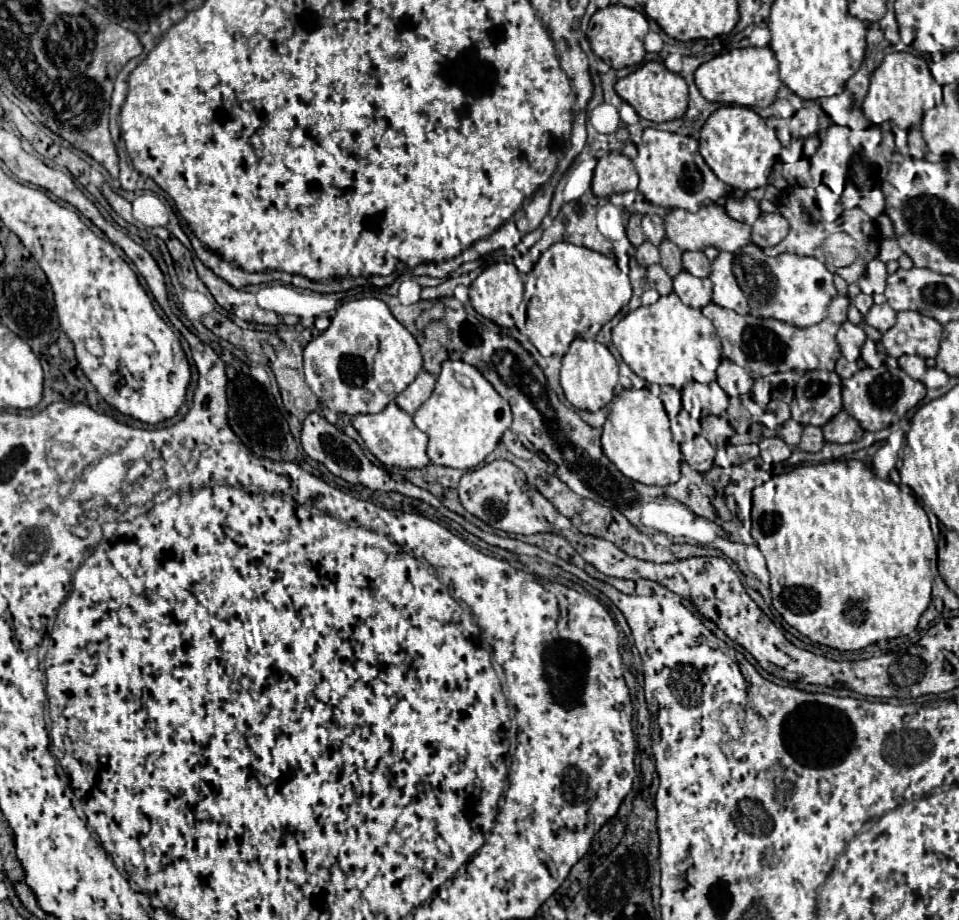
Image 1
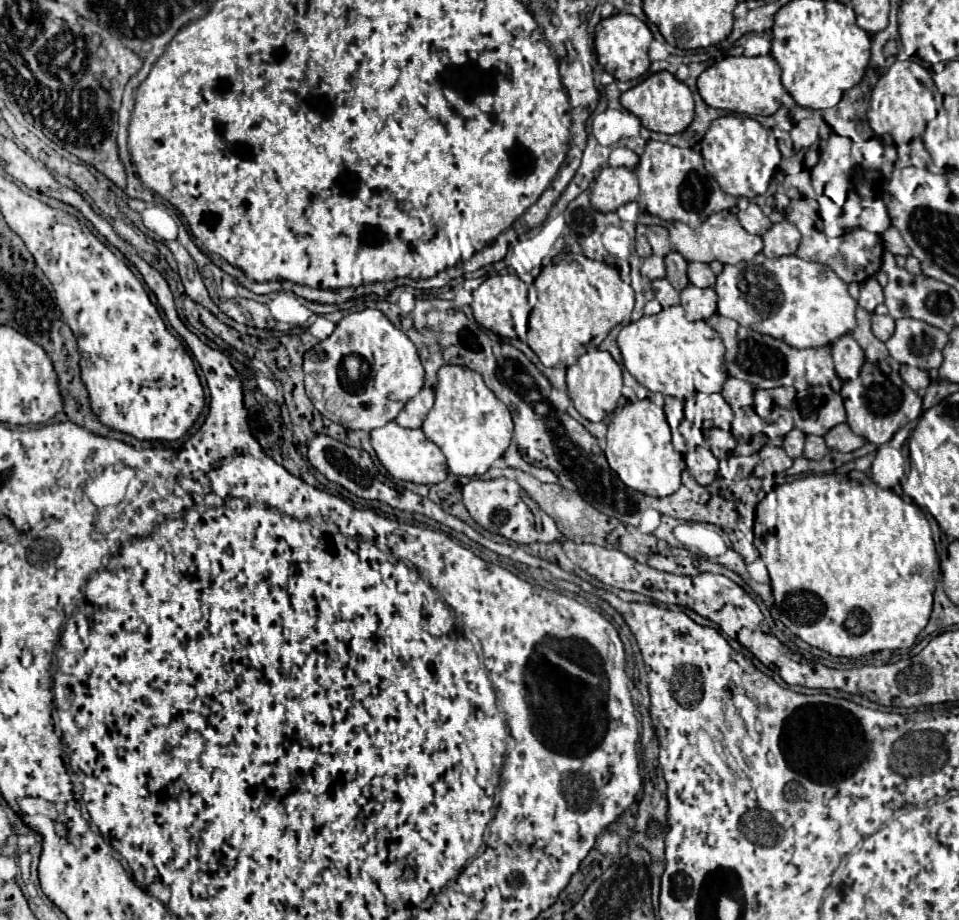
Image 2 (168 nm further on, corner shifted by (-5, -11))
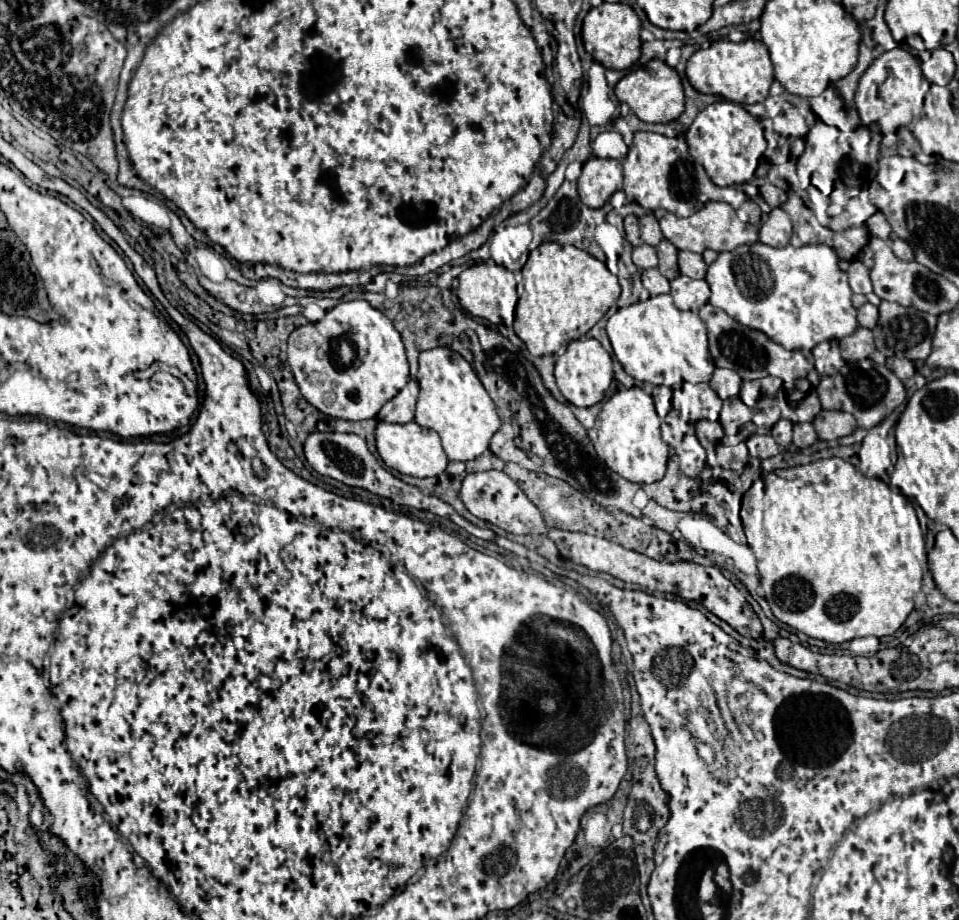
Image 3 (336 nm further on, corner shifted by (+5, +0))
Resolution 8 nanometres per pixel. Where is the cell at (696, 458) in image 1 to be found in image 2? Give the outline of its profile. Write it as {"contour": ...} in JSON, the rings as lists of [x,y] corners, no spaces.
{"contour":[[[696,447],[686,457],[686,469],[700,485],[710,485],[718,475],[718,461],[708,447]]]}

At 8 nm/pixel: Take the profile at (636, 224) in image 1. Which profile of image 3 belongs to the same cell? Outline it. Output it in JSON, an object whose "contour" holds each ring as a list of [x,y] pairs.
{"contour":[[[626,216],[624,218],[624,230],[626,230],[626,240],[632,246],[640,246],[642,244],[642,240],[640,240],[640,224],[638,224],[636,216]]]}

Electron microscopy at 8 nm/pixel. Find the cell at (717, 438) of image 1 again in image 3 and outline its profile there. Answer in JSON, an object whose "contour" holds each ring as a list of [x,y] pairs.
{"contour":[[[719,421],[696,422],[696,438],[700,440],[700,444],[706,450],[714,450],[716,444],[722,440],[722,436],[724,436],[724,430],[722,430]]]}

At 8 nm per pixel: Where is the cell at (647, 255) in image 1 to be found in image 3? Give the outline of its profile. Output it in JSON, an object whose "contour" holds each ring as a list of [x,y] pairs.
{"contour":[[[640,244],[634,248],[632,252],[632,260],[638,268],[646,270],[646,268],[654,268],[658,264],[658,258],[656,258],[656,248],[654,246],[648,246],[648,244]]]}

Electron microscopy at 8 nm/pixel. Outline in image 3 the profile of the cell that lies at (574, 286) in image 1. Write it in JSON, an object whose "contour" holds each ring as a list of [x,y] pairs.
{"contour":[[[544,242],[536,250],[530,252],[528,262],[521,270],[522,278],[517,284],[518,304],[516,304],[516,320],[514,332],[526,344],[532,356],[546,356],[546,354],[564,354],[566,346],[572,340],[584,336],[606,312],[608,308],[620,298],[620,282],[618,278],[606,268],[604,262],[596,260],[588,252],[576,246],[562,246],[554,242]]]}

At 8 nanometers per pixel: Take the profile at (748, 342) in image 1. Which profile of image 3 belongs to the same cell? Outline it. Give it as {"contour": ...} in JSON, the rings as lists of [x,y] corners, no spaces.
{"contour":[[[704,304],[700,308],[700,318],[704,320],[704,324],[708,328],[710,354],[714,358],[714,364],[736,370],[742,380],[778,376],[784,382],[794,382],[802,376],[808,376],[808,372],[814,370],[814,356],[810,350],[786,350],[784,346],[780,346],[778,342],[768,338],[764,332],[742,326],[740,322],[730,318],[724,310],[714,308],[712,304]]]}

